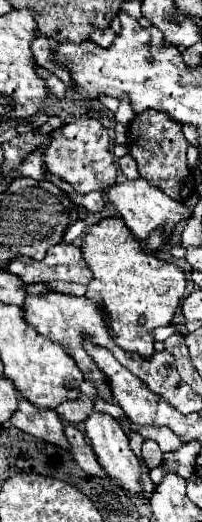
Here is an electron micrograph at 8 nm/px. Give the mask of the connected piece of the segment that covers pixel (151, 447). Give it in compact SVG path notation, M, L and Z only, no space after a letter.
M144 441L144 445L142 445L142 459L146 461L146 465L150 469L154 469L154 467L158 467L162 463L162 451L160 451L156 441Z

